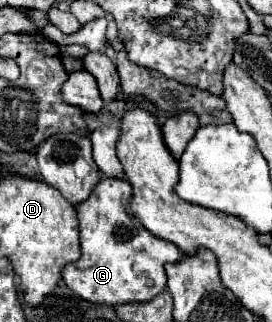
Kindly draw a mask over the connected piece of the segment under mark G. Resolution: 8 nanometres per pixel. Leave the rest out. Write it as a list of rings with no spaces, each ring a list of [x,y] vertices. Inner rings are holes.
[[[101,175],[99,183],[95,185],[91,197],[83,201],[83,205],[75,205],[77,219],[79,219],[79,237],[81,237],[81,257],[63,267],[63,281],[69,289],[73,289],[79,297],[91,303],[109,303],[121,305],[131,301],[149,301],[159,291],[165,289],[165,263],[175,263],[181,257],[181,249],[169,241],[155,237],[147,231],[139,219],[131,211],[127,211],[127,201],[131,197],[131,185],[119,177],[105,177]]]

